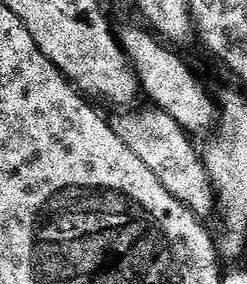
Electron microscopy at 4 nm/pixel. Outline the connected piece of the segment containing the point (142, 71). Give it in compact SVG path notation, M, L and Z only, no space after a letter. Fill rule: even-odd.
M141 28L120 29L121 48L125 51L133 73L137 75L140 91L152 107L163 110L179 122L183 131L190 134L196 132L212 133L219 119L219 104L205 93L192 70L185 65L181 56L176 56L174 49L168 43L162 42L152 31Z

